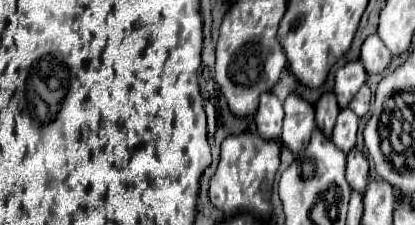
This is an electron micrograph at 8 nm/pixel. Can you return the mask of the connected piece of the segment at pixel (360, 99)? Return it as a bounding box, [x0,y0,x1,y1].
[350,85,372,117]

